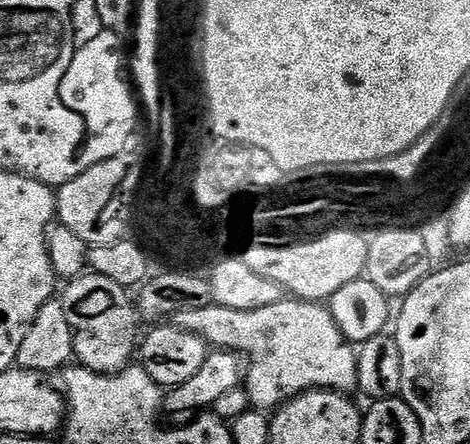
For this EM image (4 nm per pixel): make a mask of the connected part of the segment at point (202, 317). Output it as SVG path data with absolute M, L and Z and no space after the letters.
M283 298L276 306L260 306L260 310L228 310L210 303L204 309L184 310L176 317L177 327L196 334L214 350L241 354L248 363L244 368L244 387L251 409L273 413L282 405L306 392L325 390L350 394L358 386L358 354L355 345L340 334L336 318L325 303L297 298Z

